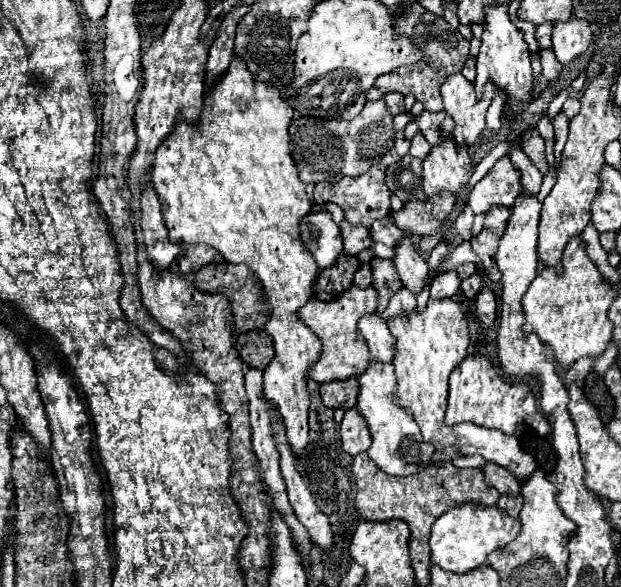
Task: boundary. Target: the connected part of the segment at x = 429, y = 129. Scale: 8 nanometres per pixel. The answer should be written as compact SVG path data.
M424 111L420 117L416 117L416 123L420 127L420 133L426 137L426 141L430 145L436 145L438 141L446 139L446 135L452 137L454 121L446 113L428 113L428 111Z

